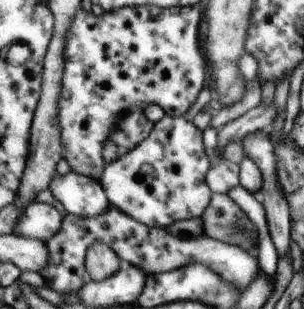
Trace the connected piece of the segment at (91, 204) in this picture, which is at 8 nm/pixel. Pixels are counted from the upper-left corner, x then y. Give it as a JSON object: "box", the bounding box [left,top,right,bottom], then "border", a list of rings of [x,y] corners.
{"box":[47,170,109,218],"border":[[[72,170],[66,175],[55,174],[50,180],[47,190],[63,206],[66,213],[78,218],[96,218],[98,214],[104,214],[106,210],[109,210],[108,200],[106,200],[98,183],[82,176],[82,174],[72,172]]]}

